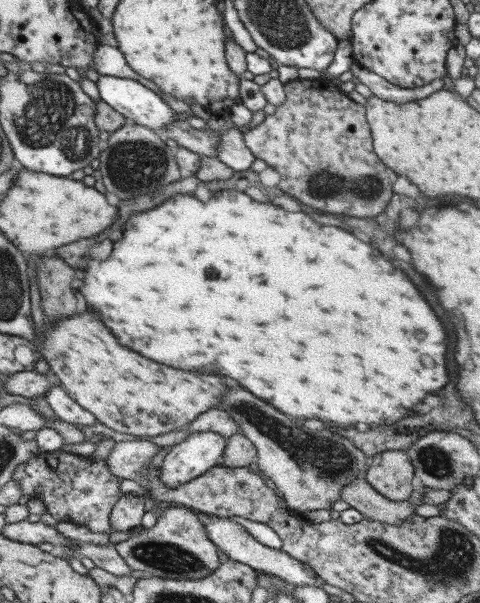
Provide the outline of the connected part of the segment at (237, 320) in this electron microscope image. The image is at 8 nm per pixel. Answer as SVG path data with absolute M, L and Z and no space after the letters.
M241 192L213 193L207 202L199 202L191 194L175 194L167 202L159 204L157 210L151 208L147 212L131 216L125 224L123 238L113 244L109 258L103 262L95 262L93 258L89 258L85 270L85 286L81 286L79 292L83 294L85 302L99 312L101 322L115 334L115 338L119 338L119 342L123 342L123 346L165 366L181 370L201 368L205 374L213 372L229 376L239 386L247 388L257 398L265 400L267 404L289 416L315 418L323 422L333 422L334 426L344 428L353 427L357 422L387 426L405 418L407 410L411 410L427 394L437 392L445 384L449 384L445 324L441 324L433 308L425 302L425 298L417 292L417 288L401 270L393 268L391 262L385 260L379 250L365 242L359 242L357 238L353 238L353 234L341 228L319 226L303 212L275 210L273 204L253 202L249 196Z

